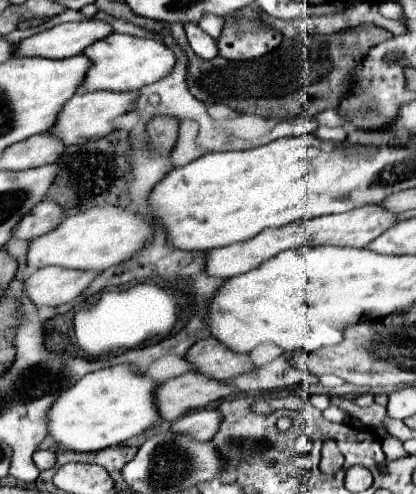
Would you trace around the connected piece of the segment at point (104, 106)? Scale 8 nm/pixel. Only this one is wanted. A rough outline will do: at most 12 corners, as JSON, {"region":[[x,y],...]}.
{"region":[[138,91],[76,93],[50,129],[66,145],[114,131]]}

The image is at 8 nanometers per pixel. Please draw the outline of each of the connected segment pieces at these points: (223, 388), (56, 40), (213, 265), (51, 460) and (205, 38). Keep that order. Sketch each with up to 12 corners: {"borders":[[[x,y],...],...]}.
{"borders":[[[202,373],[162,383],[156,403],[164,421],[204,409],[238,389]],[[100,19],[62,23],[18,43],[16,55],[66,59],[112,33]],[[366,205],[266,229],[206,253],[230,279],[304,245],[366,247],[396,213]],[[36,451],[34,463],[40,471],[54,467],[54,451]],[[184,25],[198,57],[212,59],[218,45],[200,25]]]}

